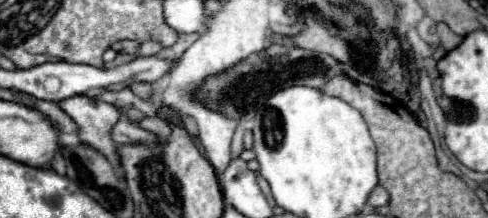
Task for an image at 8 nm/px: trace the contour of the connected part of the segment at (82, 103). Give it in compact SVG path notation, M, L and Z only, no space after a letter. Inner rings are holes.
M83 95L63 99L59 101L59 107L79 125L79 139L91 147L97 147L97 151L101 151L109 163L117 167L117 155L113 155L113 147L117 145L111 141L109 131L119 121L121 113L105 101Z

